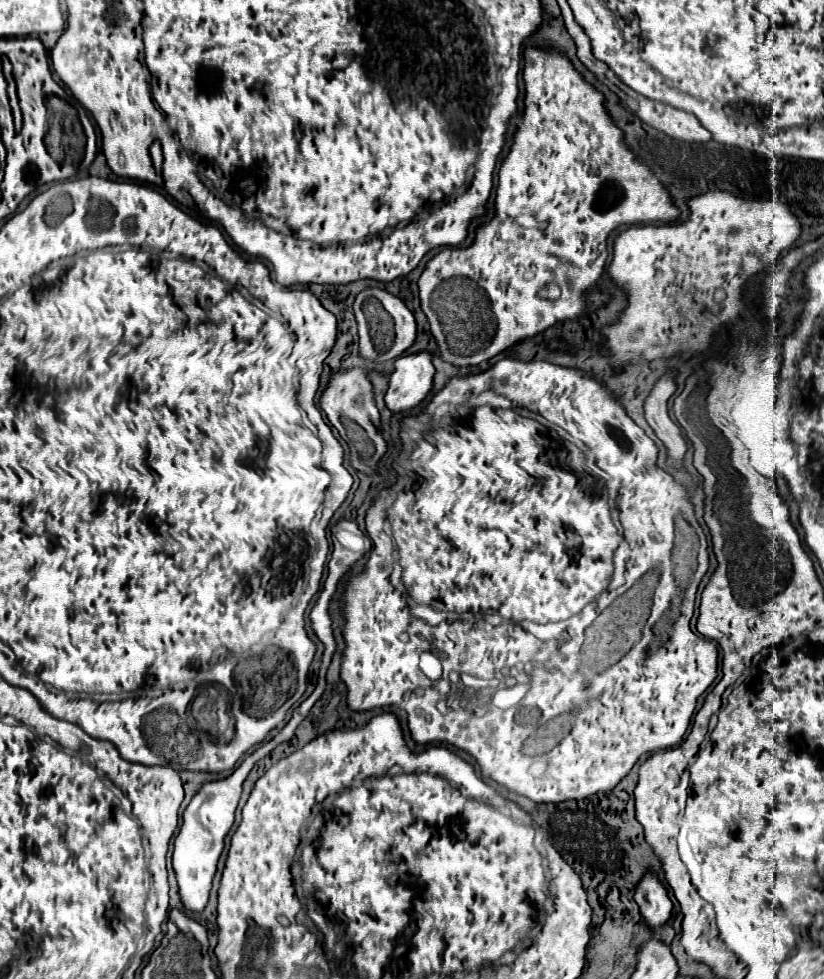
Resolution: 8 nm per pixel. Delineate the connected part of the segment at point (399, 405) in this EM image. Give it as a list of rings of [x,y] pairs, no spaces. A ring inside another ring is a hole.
[[[428,350],[402,354],[394,360],[394,370],[388,376],[384,402],[390,412],[410,412],[420,406],[432,390],[434,366]]]

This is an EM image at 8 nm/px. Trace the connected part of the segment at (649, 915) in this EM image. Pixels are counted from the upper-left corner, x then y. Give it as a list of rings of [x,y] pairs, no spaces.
[[[648,870],[642,880],[636,886],[634,900],[640,906],[640,914],[646,918],[650,926],[660,926],[670,918],[672,912],[672,902],[666,894],[666,888],[658,880],[656,872]]]

